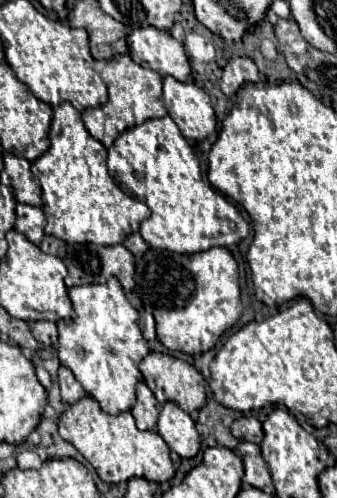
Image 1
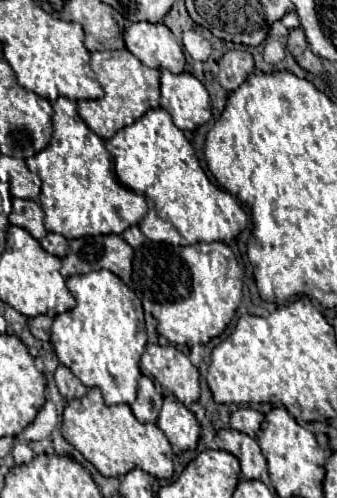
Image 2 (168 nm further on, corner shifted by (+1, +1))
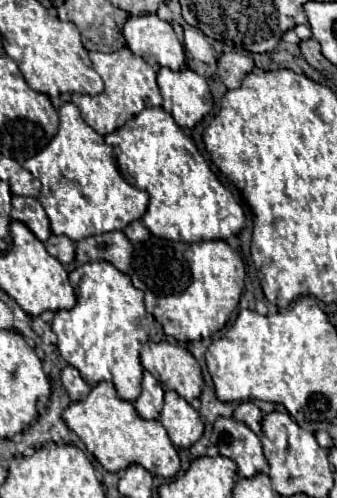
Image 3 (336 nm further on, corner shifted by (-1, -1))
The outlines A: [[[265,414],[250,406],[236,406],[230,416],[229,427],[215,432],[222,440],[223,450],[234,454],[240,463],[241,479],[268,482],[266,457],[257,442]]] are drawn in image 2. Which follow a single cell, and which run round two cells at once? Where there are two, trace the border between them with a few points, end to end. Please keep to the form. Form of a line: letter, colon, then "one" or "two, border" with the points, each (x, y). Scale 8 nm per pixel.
A: two, border (228, 427), (242, 431), (256, 439)

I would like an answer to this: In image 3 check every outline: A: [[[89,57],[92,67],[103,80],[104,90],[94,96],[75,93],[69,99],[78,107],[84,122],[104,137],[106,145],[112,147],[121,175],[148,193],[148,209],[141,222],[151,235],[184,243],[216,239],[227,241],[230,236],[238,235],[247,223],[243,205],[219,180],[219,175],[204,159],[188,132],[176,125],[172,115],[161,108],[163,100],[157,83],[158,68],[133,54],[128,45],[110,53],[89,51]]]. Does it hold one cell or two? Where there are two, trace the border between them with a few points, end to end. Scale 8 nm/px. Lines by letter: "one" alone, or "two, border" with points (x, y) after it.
A: two, border (160, 106), (144, 107), (117, 128), (103, 136)

